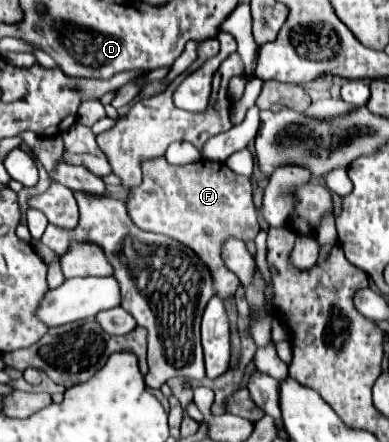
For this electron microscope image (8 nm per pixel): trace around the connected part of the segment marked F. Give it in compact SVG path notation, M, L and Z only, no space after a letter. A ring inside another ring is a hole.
M164 157L150 159L142 165L144 181L130 189L128 213L144 231L162 233L194 249L194 253L208 265L214 277L216 295L222 299L234 295L238 277L226 269L220 259L220 247L228 237L240 241L254 241L258 235L258 215L252 203L252 183L248 177L234 173L226 163L196 161L190 165L174 167Z

